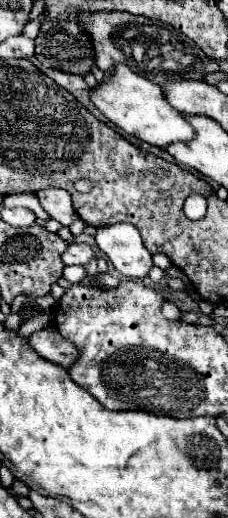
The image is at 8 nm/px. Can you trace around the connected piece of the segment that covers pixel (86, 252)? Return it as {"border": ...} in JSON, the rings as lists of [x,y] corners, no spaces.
{"border":[[[70,243],[62,255],[62,263],[66,263],[66,265],[88,265],[88,261],[92,257],[94,257],[94,253],[86,243]]]}

